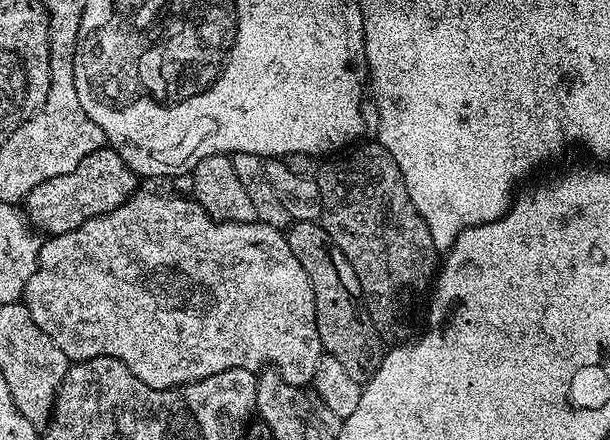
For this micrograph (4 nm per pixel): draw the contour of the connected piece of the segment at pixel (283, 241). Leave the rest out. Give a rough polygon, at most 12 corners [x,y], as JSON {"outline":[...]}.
{"outline":[[138,192],[50,237],[23,305],[70,363],[312,383],[278,227]]}

